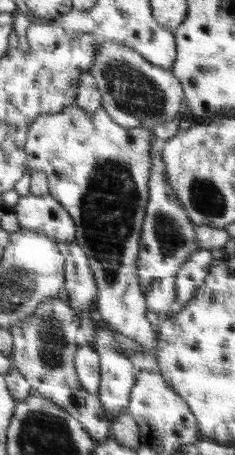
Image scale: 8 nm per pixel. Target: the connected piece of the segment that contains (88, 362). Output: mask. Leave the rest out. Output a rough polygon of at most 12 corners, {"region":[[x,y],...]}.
{"region":[[78,346],[74,365],[83,389],[98,395],[100,358],[95,348]]}

